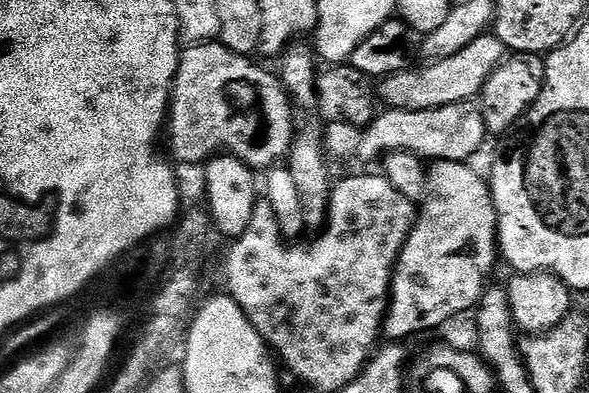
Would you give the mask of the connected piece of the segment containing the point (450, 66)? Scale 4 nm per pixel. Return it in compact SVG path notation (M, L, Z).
M487 32L482 37L472 40L464 52L456 52L456 56L442 58L439 62L422 64L419 70L407 68L389 74L381 79L376 94L379 99L386 101L385 105L391 110L431 110L457 102L469 102L481 95L488 76L507 57L508 51L500 39L493 33Z

